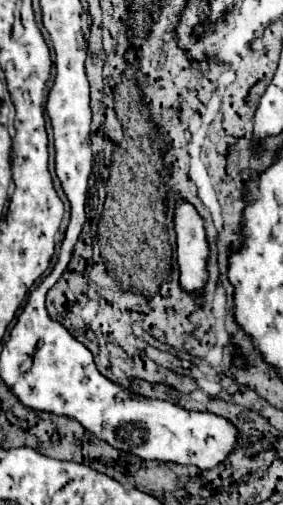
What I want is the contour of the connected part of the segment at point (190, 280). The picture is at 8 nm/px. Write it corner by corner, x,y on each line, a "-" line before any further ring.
181,200
173,210
173,226
177,238
177,262
179,262
179,284
183,292
201,292
207,284
207,260
209,242
205,224
193,204

